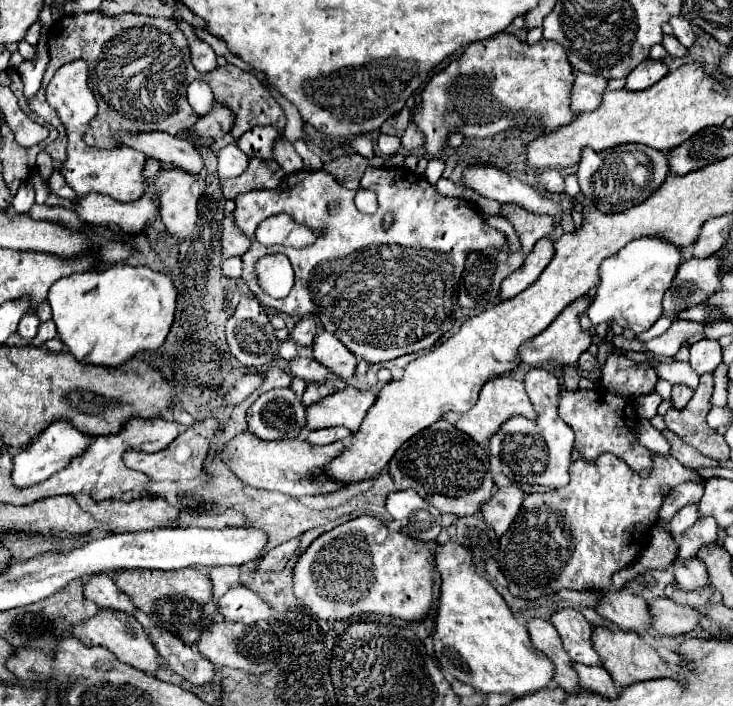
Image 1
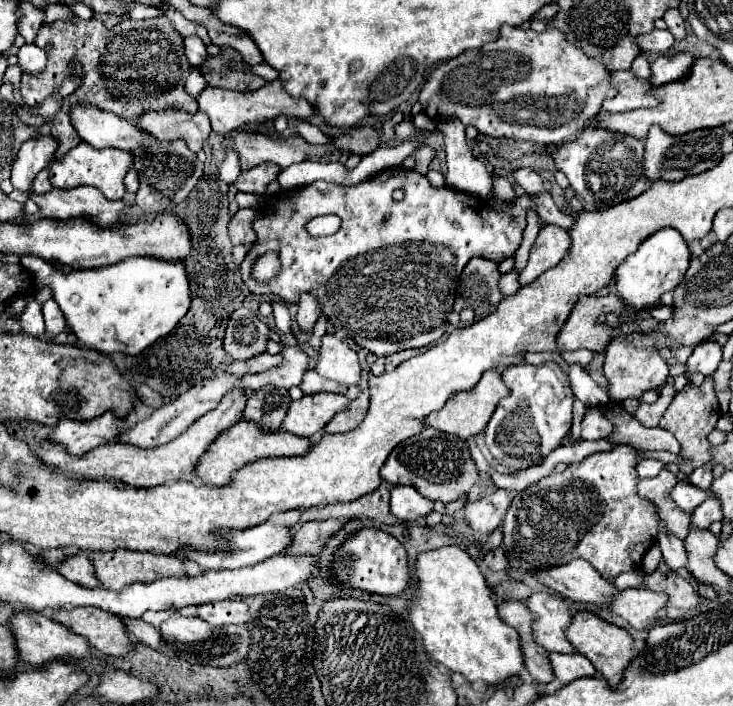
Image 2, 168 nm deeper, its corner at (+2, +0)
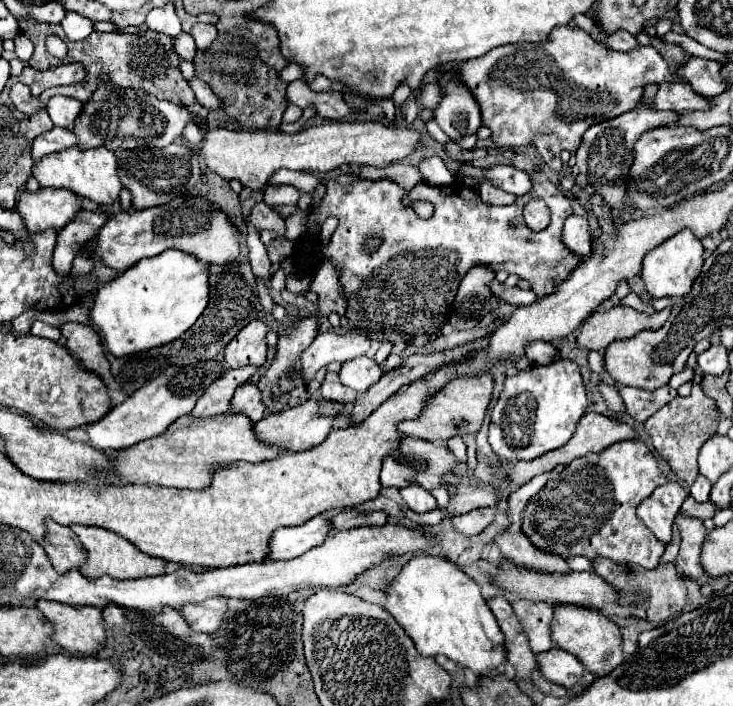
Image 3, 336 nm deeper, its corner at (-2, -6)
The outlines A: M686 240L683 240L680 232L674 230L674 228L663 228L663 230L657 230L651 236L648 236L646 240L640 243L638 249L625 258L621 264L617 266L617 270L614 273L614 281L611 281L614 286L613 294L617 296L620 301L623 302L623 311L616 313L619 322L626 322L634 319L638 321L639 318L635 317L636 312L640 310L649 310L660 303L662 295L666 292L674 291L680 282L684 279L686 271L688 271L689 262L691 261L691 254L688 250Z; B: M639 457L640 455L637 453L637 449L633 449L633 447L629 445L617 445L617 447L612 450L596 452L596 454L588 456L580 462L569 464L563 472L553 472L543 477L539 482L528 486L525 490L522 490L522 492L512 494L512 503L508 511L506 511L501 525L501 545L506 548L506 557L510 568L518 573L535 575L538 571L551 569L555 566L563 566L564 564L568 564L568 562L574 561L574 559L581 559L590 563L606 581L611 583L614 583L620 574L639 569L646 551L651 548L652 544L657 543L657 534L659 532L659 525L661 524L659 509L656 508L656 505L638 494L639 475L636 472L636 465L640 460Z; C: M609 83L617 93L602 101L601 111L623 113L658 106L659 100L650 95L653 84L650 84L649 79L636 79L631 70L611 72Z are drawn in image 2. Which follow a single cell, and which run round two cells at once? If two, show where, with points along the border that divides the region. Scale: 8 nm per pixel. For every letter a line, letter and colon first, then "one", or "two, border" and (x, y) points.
A: one
B: one
C: one

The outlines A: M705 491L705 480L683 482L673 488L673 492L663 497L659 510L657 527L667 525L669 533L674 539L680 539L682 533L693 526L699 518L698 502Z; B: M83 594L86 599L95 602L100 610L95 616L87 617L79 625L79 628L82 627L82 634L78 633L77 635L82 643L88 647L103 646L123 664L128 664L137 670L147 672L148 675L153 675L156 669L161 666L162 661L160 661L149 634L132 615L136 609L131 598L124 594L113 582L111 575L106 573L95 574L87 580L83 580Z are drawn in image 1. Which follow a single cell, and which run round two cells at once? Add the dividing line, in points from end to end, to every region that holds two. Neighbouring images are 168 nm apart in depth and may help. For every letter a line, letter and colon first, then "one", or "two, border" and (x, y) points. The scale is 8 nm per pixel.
A: two, border (696, 503), (688, 503), (682, 506), (668, 520), (667, 524)
B: two, border (100, 609), (110, 608), (131, 614)

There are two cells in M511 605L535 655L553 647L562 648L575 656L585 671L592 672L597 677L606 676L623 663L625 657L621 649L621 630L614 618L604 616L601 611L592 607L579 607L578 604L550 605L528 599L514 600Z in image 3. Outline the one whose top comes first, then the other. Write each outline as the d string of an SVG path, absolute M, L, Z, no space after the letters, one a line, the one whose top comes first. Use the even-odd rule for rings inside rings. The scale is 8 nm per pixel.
M528 599L514 600L511 605L512 611L522 624L529 646L535 655L555 647L550 633L553 605Z
M578 604L553 605L550 633L555 647L562 648L566 653L575 656L585 671L592 672L597 677L606 676L624 661L620 628L614 618L608 618L592 607L579 607Z

